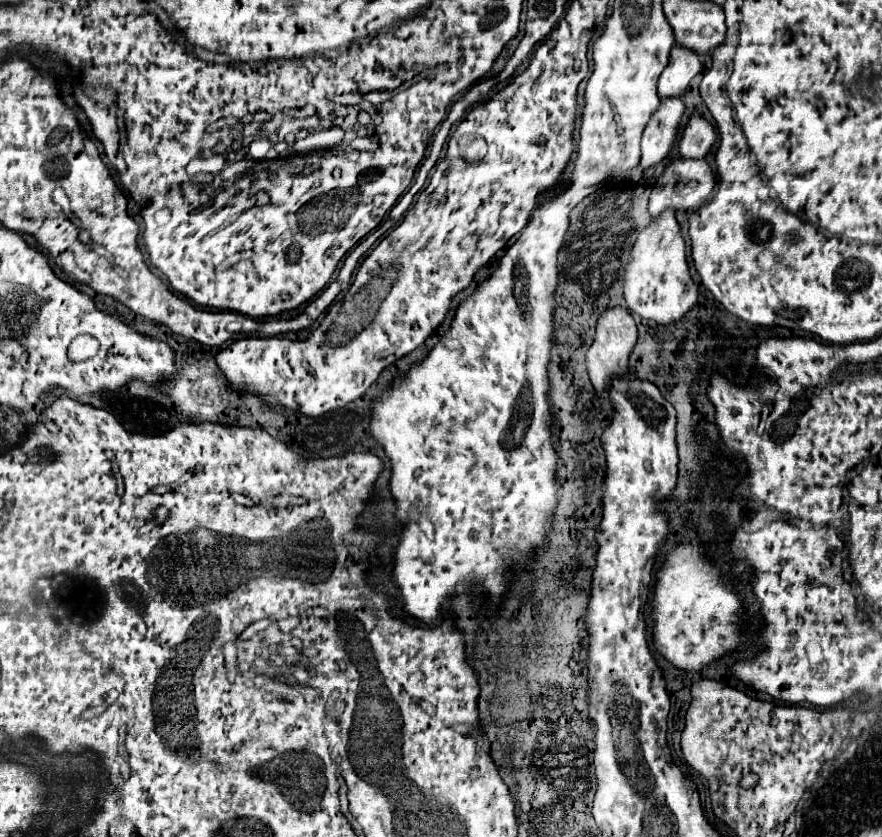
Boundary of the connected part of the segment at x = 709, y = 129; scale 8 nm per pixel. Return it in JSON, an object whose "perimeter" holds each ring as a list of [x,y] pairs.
{"perimeter":[[[689,118],[679,140],[679,152],[685,160],[701,160],[711,150],[715,138],[715,128],[705,118]]]}

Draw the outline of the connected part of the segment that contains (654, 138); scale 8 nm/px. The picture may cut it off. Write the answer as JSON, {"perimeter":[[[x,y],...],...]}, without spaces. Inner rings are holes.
{"perimeter":[[[677,98],[661,100],[661,106],[651,116],[643,132],[641,164],[639,164],[643,170],[659,164],[671,152],[683,114],[685,114],[685,106],[681,100]]]}

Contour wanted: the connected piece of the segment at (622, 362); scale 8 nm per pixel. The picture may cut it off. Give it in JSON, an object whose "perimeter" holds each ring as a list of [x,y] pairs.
{"perimeter":[[[619,306],[611,308],[599,318],[597,334],[595,334],[595,340],[593,340],[591,348],[587,350],[587,362],[585,362],[597,398],[601,398],[605,386],[613,378],[623,376],[629,370],[629,358],[631,358],[631,352],[633,352],[635,344],[637,344],[637,326],[635,326],[633,316],[625,308],[619,308]]]}

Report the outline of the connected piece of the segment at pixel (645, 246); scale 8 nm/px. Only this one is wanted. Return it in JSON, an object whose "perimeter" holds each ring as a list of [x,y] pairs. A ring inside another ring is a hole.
{"perimeter":[[[665,210],[657,220],[653,220],[639,236],[631,252],[631,262],[625,270],[625,300],[627,308],[645,320],[653,320],[661,326],[681,320],[695,304],[699,292],[691,280],[685,242],[675,220],[673,210]]]}

